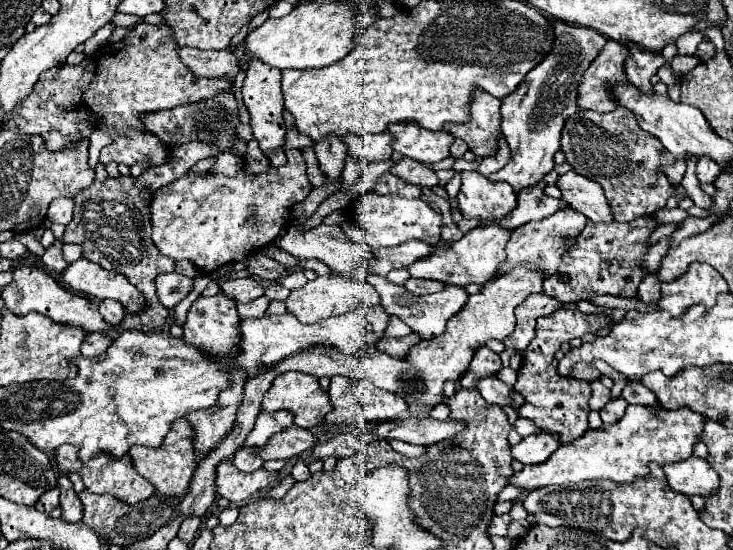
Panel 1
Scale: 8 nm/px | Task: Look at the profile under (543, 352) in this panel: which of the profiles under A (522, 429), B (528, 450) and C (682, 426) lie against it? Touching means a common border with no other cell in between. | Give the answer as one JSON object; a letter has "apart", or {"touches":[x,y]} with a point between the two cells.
{"A":{"touches":[531,421]},"B":{"touches":[552,434]},"C":{"touches":[573,440]}}

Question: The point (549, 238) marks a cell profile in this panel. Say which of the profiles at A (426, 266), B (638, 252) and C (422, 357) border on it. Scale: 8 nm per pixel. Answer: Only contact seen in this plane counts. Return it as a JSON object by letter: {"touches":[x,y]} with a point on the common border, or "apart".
{"A":{"touches":[505,251]},"B":{"touches":[567,250]},"C":{"touches":[526,264]}}

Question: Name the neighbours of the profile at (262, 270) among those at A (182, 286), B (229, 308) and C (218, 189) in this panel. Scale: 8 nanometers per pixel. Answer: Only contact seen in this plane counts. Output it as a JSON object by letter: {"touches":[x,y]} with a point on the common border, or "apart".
{"A":"apart","B":"apart","C":{"touches":[250,253]}}

